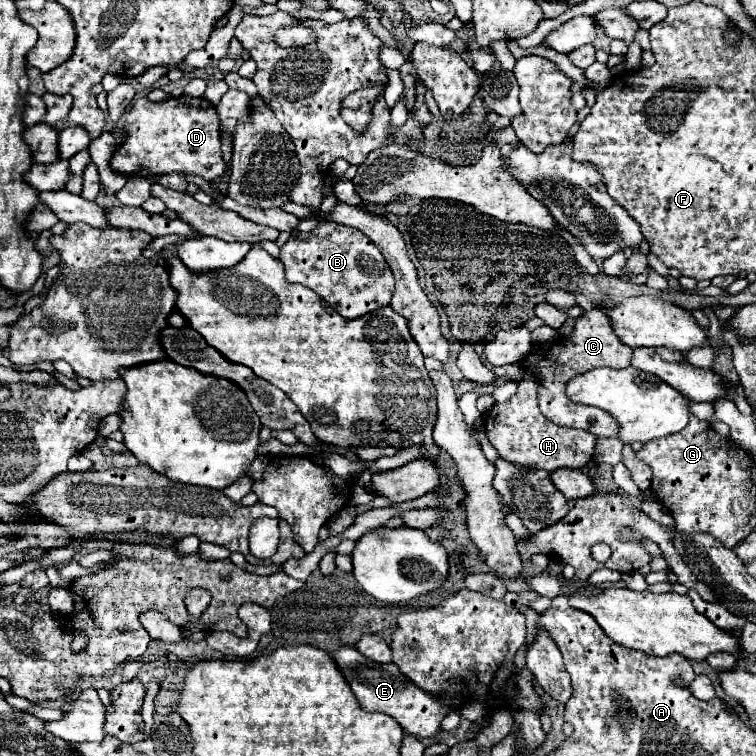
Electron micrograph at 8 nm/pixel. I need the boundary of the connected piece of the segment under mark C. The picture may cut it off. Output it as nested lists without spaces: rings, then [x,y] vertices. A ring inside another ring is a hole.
[[[594,308],[590,312],[584,312],[574,326],[574,332],[568,338],[556,338],[554,342],[540,344],[540,348],[532,348],[530,354],[524,358],[524,366],[540,378],[540,392],[538,392],[538,406],[542,414],[558,424],[558,426],[568,426],[568,428],[584,428],[590,430],[596,436],[604,438],[618,438],[620,434],[620,424],[616,418],[612,418],[608,412],[602,412],[600,408],[586,406],[586,404],[576,404],[566,396],[566,384],[578,376],[584,374],[592,368],[611,367],[614,369],[626,368],[630,365],[629,346],[624,345],[612,330],[610,318],[604,308]]]

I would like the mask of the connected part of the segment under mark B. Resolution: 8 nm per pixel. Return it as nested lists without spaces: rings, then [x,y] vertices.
[[[324,220],[312,232],[300,232],[280,248],[280,260],[286,268],[286,280],[314,290],[346,320],[364,316],[376,308],[388,306],[394,292],[394,276],[384,256],[360,230]]]

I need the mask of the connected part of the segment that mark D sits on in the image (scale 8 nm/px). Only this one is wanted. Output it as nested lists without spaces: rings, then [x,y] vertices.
[[[186,94],[162,102],[138,98],[126,112],[124,140],[108,164],[114,172],[126,178],[152,178],[170,172],[188,172],[212,182],[226,170],[220,144],[218,114],[206,98],[192,98]]]

